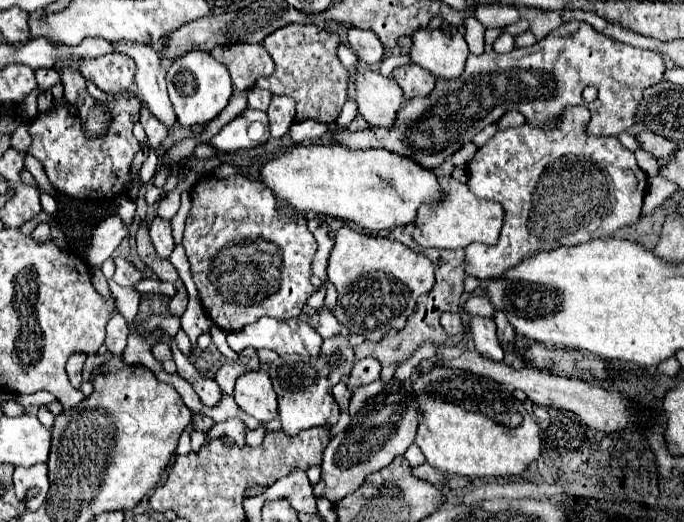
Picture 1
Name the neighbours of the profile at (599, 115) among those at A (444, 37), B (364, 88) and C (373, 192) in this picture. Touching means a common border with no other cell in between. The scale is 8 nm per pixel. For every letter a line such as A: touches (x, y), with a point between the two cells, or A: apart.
A: touches (456, 77)
B: touches (394, 119)
C: touches (386, 150)

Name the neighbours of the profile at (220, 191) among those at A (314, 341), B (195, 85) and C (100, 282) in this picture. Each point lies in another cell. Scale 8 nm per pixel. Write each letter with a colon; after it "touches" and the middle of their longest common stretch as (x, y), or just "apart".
A: touches (261, 318)
B: apart
C: apart

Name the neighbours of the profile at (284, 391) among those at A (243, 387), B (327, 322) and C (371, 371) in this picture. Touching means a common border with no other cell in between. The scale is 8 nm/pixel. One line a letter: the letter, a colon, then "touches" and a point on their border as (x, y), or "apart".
A: touches (274, 391)
B: touches (334, 336)
C: touches (350, 371)

